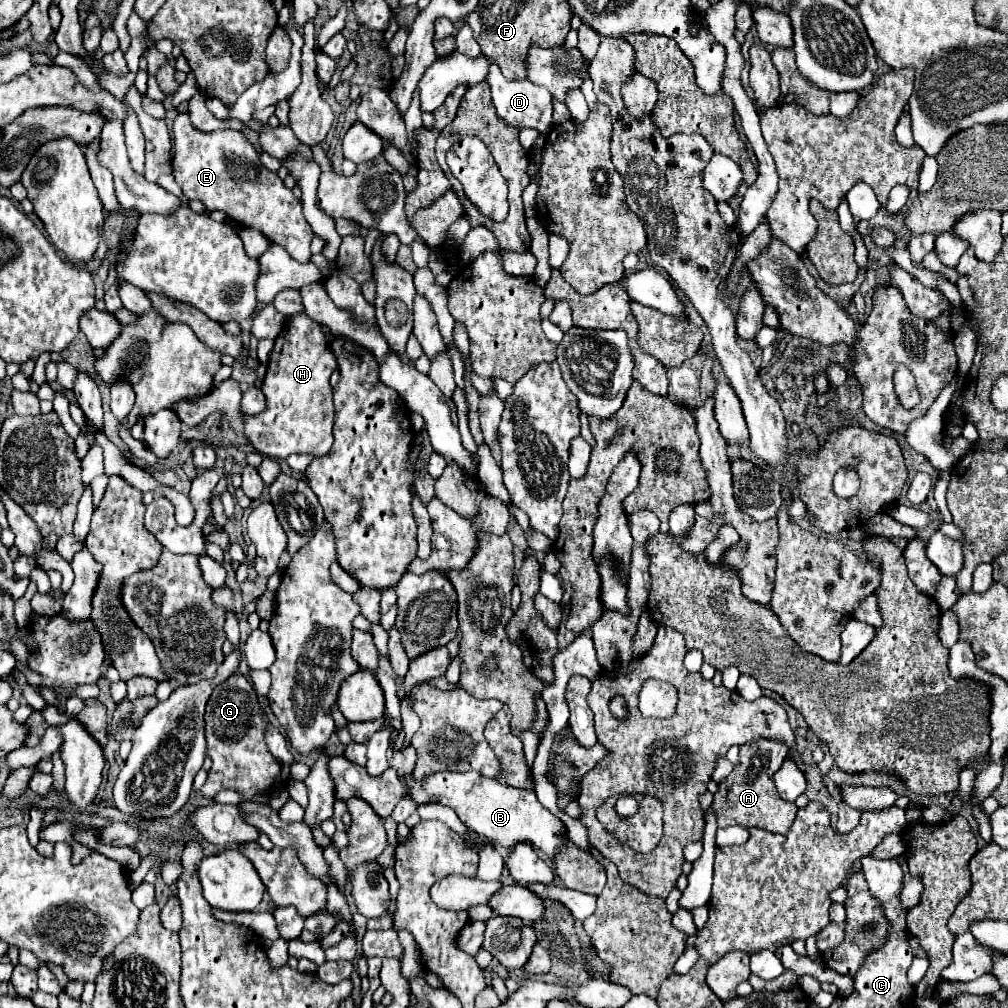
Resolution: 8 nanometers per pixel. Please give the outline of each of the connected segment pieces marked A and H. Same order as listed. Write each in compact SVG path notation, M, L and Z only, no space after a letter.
M760 739L758 743L746 743L740 747L740 761L734 765L732 773L722 781L722 791L726 787L726 797L720 795L720 785L718 785L718 791L714 793L714 801L712 801L712 809L716 813L716 821L718 821L718 827L728 827L728 825L742 825L742 827L758 827L758 829L764 829L764 831L770 831L770 833L788 833L788 829L792 827L794 823L794 817L796 817L796 811L798 807L794 803L788 803L784 799L780 799L776 787L774 787L774 773L782 767L784 759L788 755L788 747L784 747L784 743L772 743L768 739Z
M296 315L294 319L288 319L284 323L282 333L276 337L262 385L262 393L266 395L268 405L258 415L244 415L244 435L248 443L254 447L254 451L274 459L286 459L292 453L308 453L314 457L326 455L332 447L332 413L334 413L330 375L336 369L338 369L336 357L328 347L322 327L308 315Z

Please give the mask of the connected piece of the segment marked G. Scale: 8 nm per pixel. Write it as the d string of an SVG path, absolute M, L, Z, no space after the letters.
M232 675L212 691L204 721L208 741L206 753L212 759L208 779L200 789L204 797L214 797L222 789L234 789L250 801L256 793L270 793L284 785L280 781L280 763L266 749L264 717L260 715L256 695L252 695L252 685L244 675Z

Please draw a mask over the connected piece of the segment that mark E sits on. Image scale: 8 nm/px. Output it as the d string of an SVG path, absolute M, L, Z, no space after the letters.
M188 113L174 119L174 177L188 199L198 199L208 211L224 211L242 227L258 229L272 243L284 247L288 255L300 263L308 263L312 229L304 221L302 205L290 189L284 187L276 173L260 165L260 153L246 141L240 131L224 129L214 133L200 133L192 127Z

